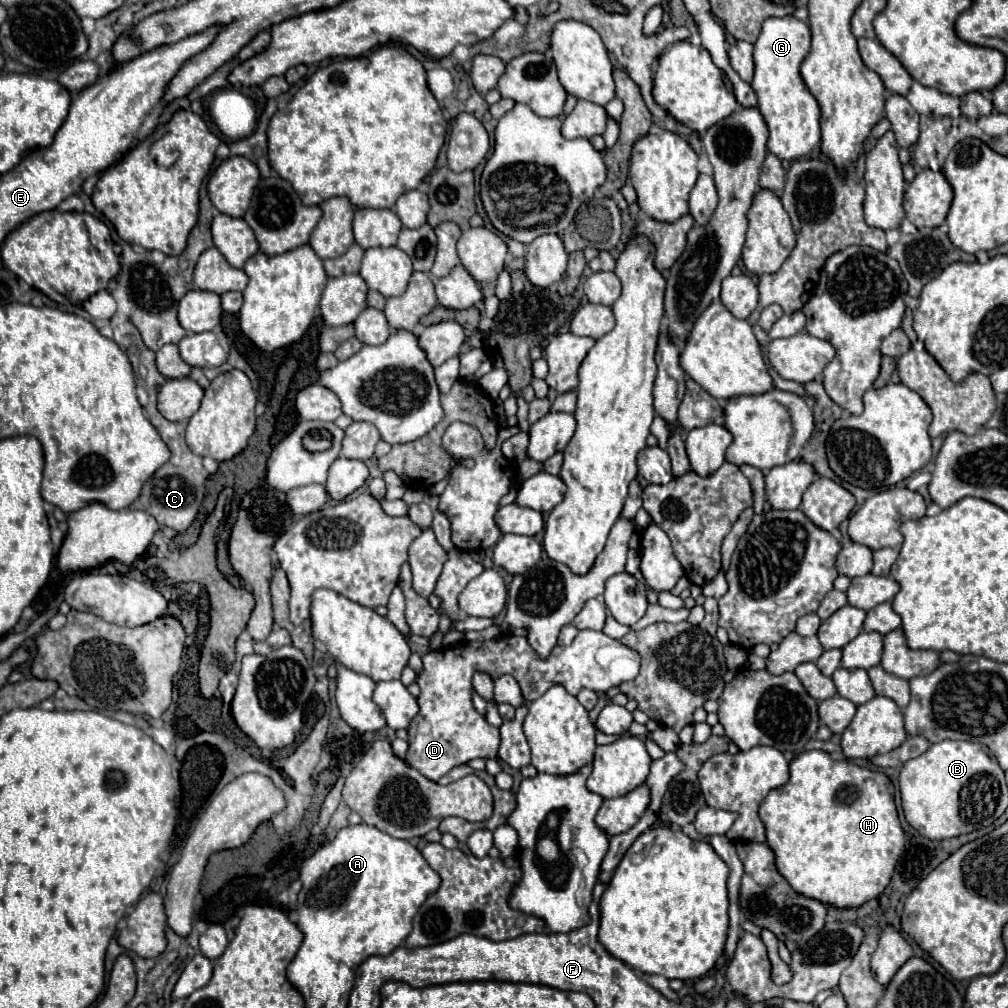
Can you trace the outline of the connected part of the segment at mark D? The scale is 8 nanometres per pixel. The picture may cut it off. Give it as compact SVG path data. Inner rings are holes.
M580 630L578 636L574 638L574 642L570 646L554 646L548 658L540 658L532 646L528 644L528 640L524 636L514 636L514 634L502 634L494 640L488 642L458 642L454 646L444 646L440 650L428 652L426 656L422 656L422 672L416 676L416 682L420 686L420 698L418 698L418 706L420 712L418 716L412 720L412 724L408 726L408 752L404 756L404 762L408 762L408 766L416 768L420 774L424 774L430 780L440 780L448 770L452 770L454 766L466 764L474 758L496 758L498 746L500 746L500 730L490 726L486 722L484 716L480 716L474 708L472 701L472 676L476 672L484 672L488 674L492 680L500 678L502 674L510 674L518 680L524 698L528 698L528 702L540 698L548 688L552 688L554 684L564 686L570 694L578 694L580 688L588 688L594 692L606 692L612 686L620 686L622 682L634 680L638 676L640 670L640 654L628 646L624 646L618 640L608 638L604 632L596 632L596 630Z

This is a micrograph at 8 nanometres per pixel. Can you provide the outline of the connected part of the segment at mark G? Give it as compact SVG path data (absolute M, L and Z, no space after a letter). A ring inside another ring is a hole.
M784 16L768 18L754 44L754 80L752 90L758 98L758 110L768 126L768 150L780 160L798 160L820 144L820 108L800 76L800 64L810 52L810 28L806 22Z

